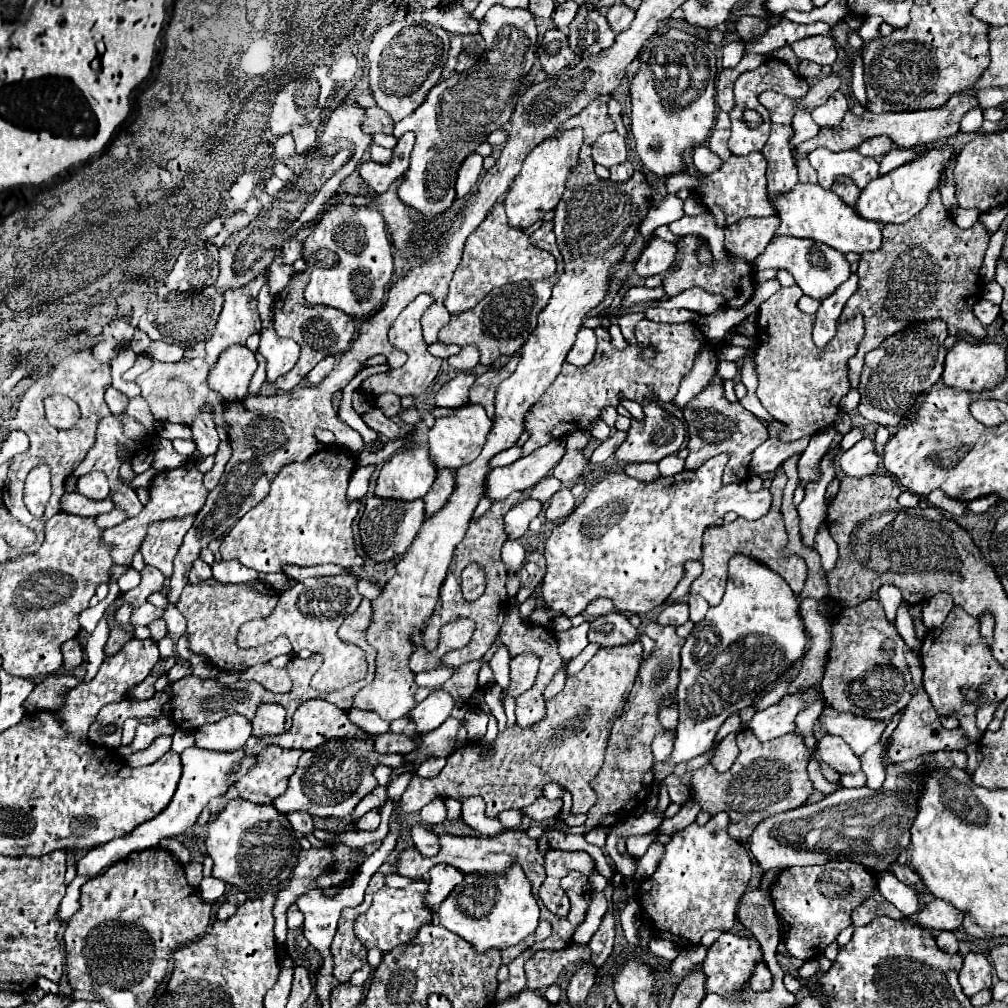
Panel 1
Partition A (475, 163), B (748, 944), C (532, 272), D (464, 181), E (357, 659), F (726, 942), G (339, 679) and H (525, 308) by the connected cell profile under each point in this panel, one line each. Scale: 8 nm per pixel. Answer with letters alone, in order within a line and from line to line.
A D
B F
C
E G
H

